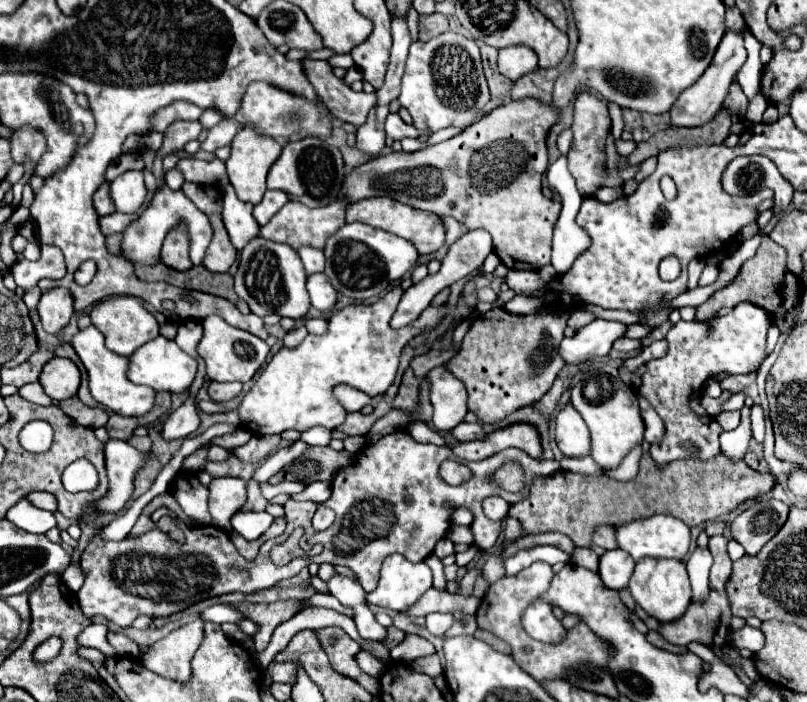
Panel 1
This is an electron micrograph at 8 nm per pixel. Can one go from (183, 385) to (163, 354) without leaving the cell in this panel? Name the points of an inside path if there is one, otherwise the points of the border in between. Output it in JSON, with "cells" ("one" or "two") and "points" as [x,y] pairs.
{"cells":"one","points":[[168,369]]}

